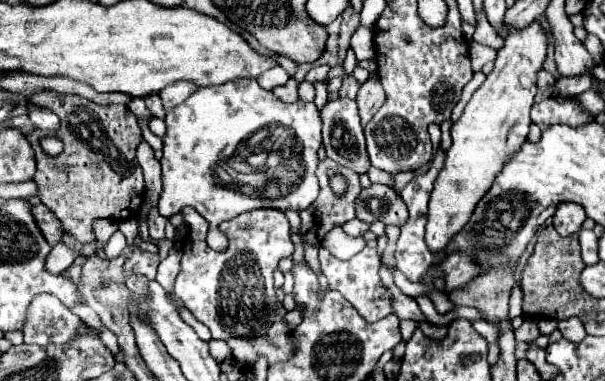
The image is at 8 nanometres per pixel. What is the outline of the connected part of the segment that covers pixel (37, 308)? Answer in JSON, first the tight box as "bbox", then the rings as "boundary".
{"bbox":[22,293,100,346],"boundary":[[[48,293],[38,294],[30,302],[22,332],[26,344],[38,346],[62,346],[80,338],[82,334],[94,334],[100,338],[100,330],[88,326],[56,296]]]}

